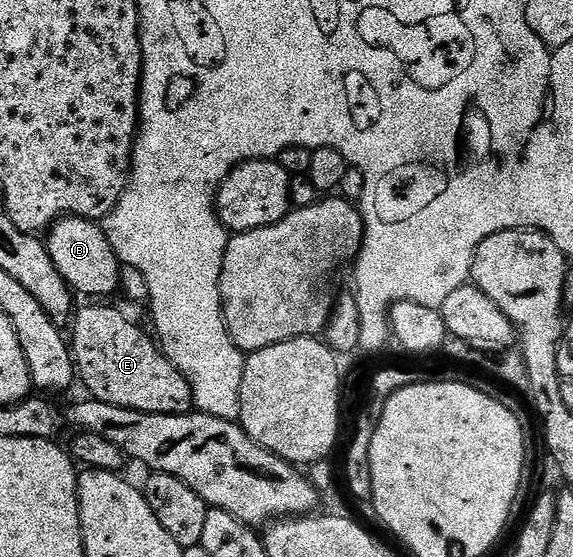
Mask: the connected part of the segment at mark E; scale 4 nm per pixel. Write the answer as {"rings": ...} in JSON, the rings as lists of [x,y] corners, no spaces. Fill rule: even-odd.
{"rings":[[[93,301],[90,307],[81,307],[76,308],[77,316],[73,319],[73,339],[71,335],[71,350],[73,353],[73,361],[75,364],[76,374],[79,376],[80,382],[81,379],[85,382],[85,387],[89,390],[88,394],[92,398],[98,399],[100,403],[106,403],[107,405],[115,405],[116,407],[122,407],[123,409],[131,409],[132,411],[142,411],[148,415],[187,415],[194,410],[193,406],[193,390],[191,385],[187,382],[186,379],[181,376],[179,369],[175,369],[175,365],[170,359],[161,352],[160,346],[155,342],[154,336],[152,334],[144,335],[127,316],[124,315],[121,311],[116,311],[113,307],[104,307],[104,302]]]}

